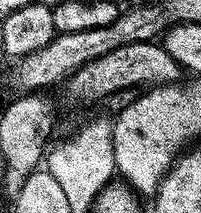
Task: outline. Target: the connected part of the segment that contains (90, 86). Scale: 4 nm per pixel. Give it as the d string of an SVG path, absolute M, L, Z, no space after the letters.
M160 42L130 43L121 45L121 49L113 49L113 53L105 53L105 57L97 57L91 63L77 69L66 80L65 88L67 87L69 102L99 105L103 99L126 87L149 89L153 86L174 86L184 75L184 69L167 53Z

